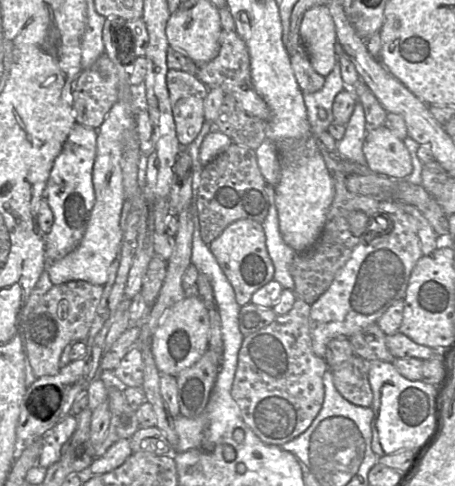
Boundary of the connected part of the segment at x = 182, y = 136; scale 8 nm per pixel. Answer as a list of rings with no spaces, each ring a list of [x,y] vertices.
[[[168,70],[167,88],[181,146],[190,144],[199,134],[204,119],[204,100],[208,88],[196,77],[179,70]]]

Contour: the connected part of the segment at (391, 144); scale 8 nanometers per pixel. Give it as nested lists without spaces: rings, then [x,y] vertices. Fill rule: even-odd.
[[[385,126],[368,131],[363,152],[368,168],[378,175],[406,180],[413,170],[411,156],[404,141]]]

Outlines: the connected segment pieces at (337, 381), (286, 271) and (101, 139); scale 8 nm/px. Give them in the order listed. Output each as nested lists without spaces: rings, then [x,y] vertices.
[[[353,355],[349,360],[331,369],[336,390],[348,402],[372,408],[372,390],[368,381],[369,361]]]
[[[266,184],[266,192],[269,200],[269,211],[261,224],[266,236],[267,251],[274,265],[273,280],[280,283],[283,289],[294,291],[290,264],[297,252],[288,246],[281,236],[278,211],[274,201],[274,186]]]
[[[144,82],[137,86],[132,85],[131,93],[133,99],[129,102],[117,101],[97,129],[96,157],[92,169],[95,202],[79,244],[63,258],[48,263],[47,271],[53,285],[72,280],[104,285],[108,279],[108,268],[118,255],[122,240],[120,217],[125,201],[121,168],[122,154],[125,152],[126,143],[134,143],[138,112],[147,109]]]

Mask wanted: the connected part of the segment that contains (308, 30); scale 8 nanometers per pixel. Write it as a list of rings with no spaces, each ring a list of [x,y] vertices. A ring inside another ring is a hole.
[[[326,5],[314,6],[305,12],[300,36],[313,68],[326,78],[338,61],[337,32]]]

